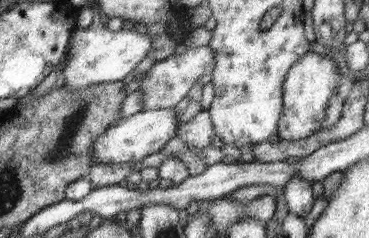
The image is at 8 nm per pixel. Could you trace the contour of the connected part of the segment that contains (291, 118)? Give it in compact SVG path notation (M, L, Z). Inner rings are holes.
M308 52L286 75L284 82L284 115L278 123L277 134L284 141L302 140L322 130L322 120L326 122L328 102L334 98L332 90L338 84L335 62L329 57Z

